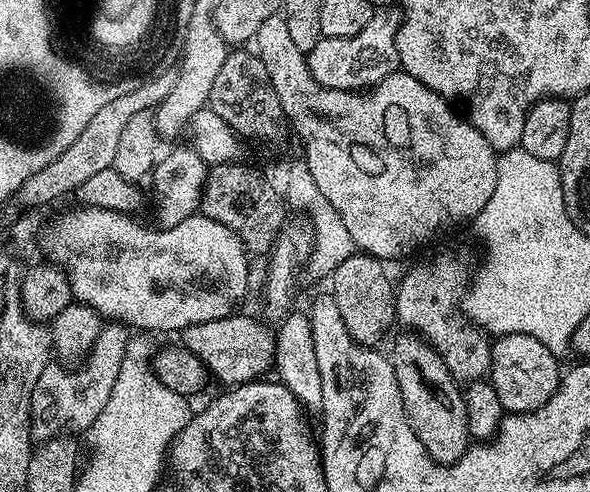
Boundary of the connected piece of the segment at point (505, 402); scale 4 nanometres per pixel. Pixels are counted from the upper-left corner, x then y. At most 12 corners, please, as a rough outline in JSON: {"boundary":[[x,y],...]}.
{"boundary":[[525,333],[492,341],[490,380],[501,410],[532,413],[562,368]]}

